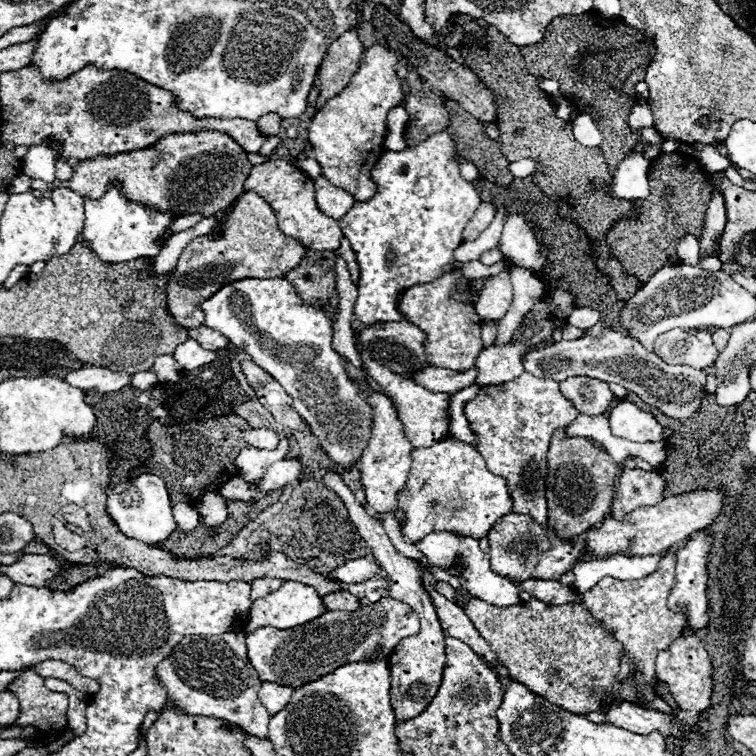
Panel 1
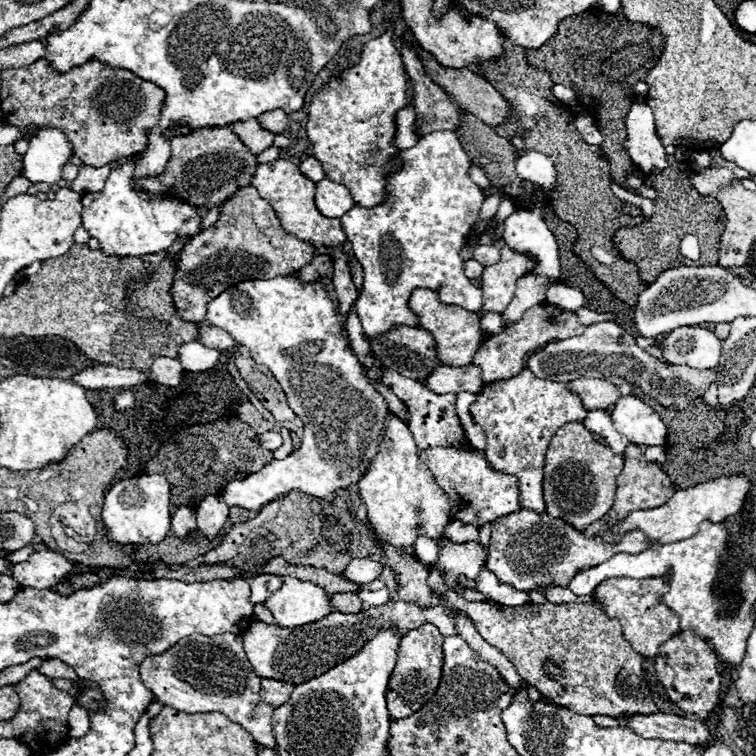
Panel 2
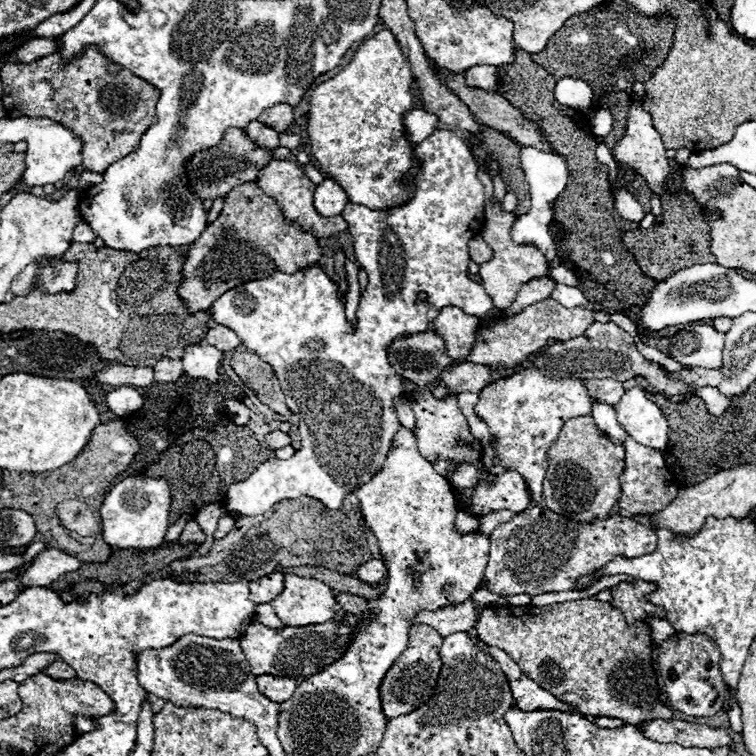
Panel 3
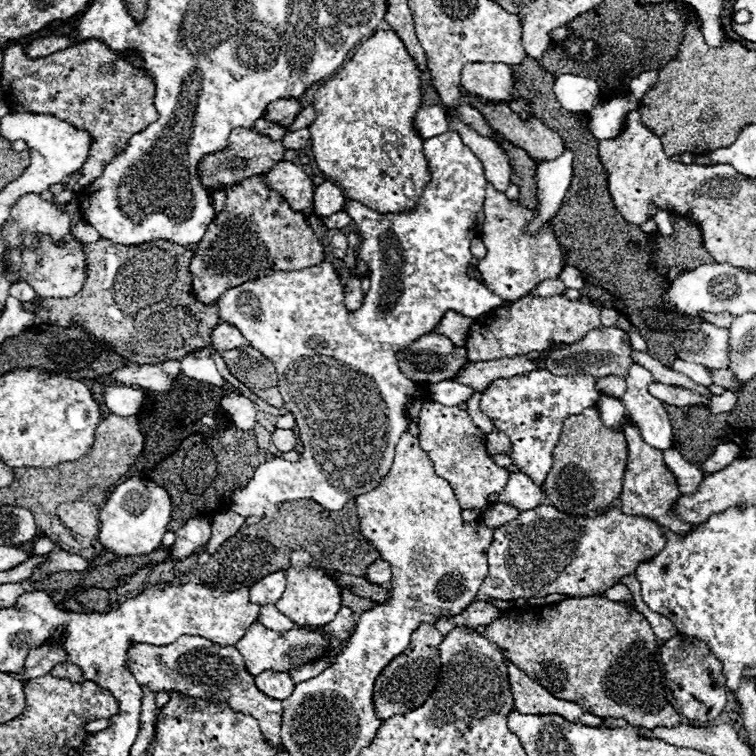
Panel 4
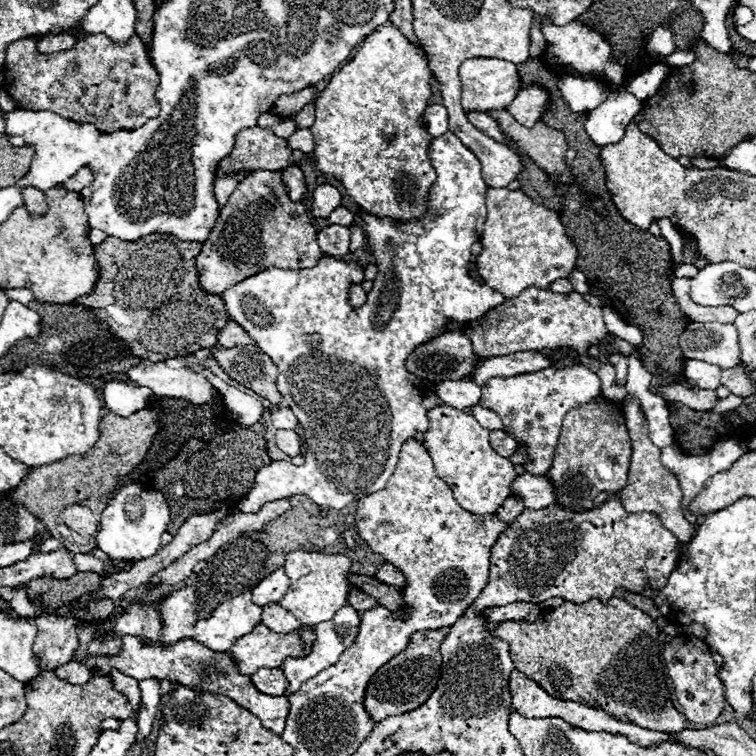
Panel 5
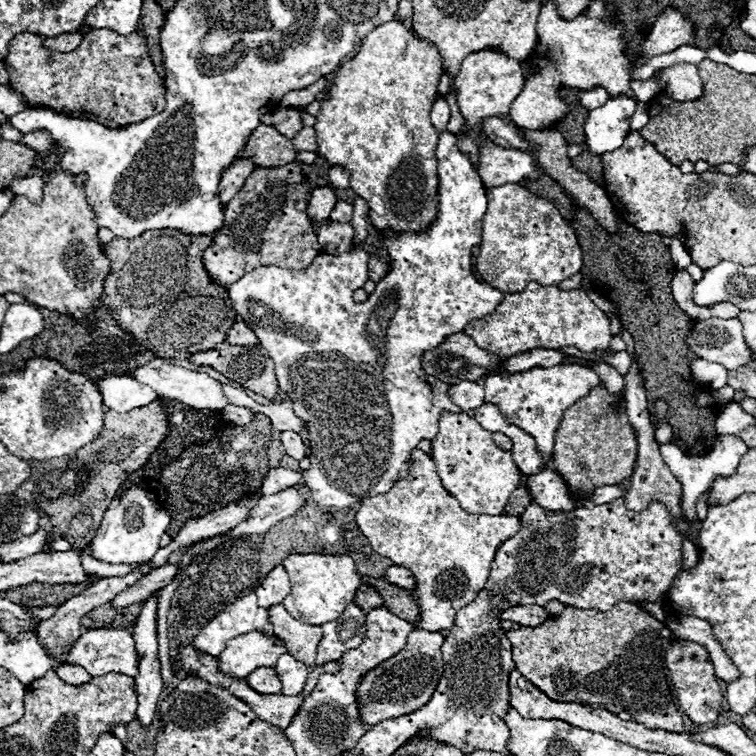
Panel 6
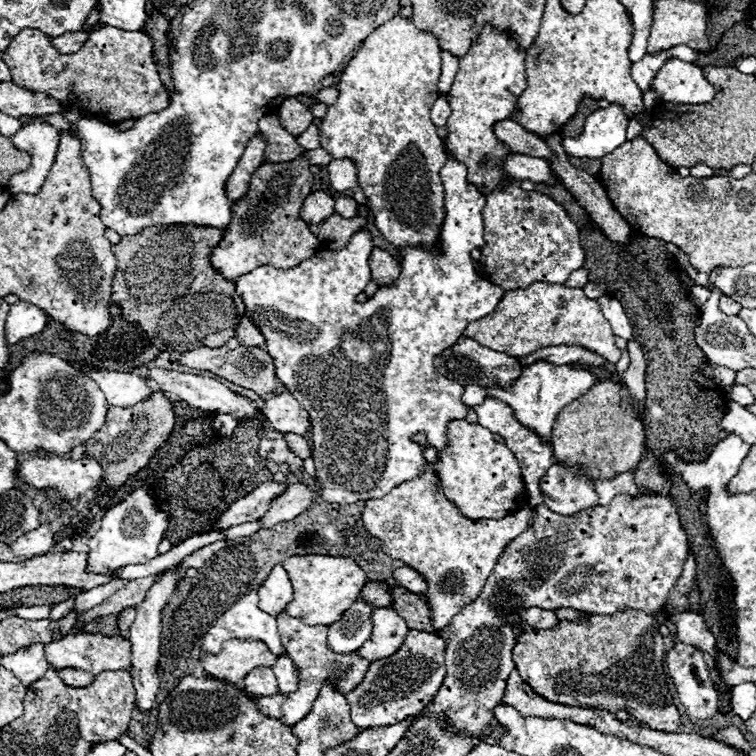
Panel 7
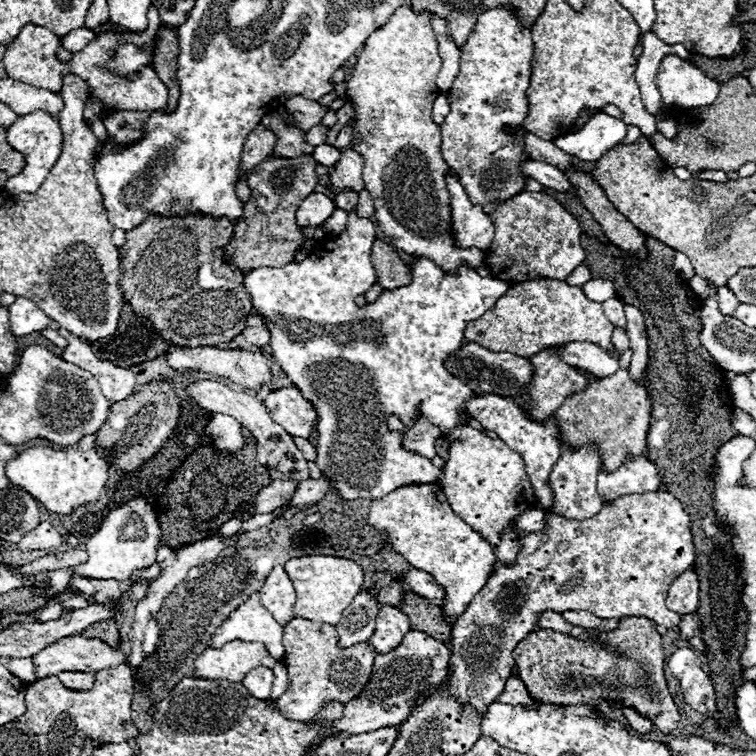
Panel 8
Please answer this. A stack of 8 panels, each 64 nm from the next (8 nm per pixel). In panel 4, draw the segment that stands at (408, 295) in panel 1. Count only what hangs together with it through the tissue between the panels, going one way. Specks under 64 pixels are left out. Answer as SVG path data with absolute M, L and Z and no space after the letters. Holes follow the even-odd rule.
M446 312L446 316L442 316L442 320L438 322L438 326L434 330L438 334L444 334L446 338L450 338L454 346L466 346L472 324L474 324L472 318L466 318L458 312Z

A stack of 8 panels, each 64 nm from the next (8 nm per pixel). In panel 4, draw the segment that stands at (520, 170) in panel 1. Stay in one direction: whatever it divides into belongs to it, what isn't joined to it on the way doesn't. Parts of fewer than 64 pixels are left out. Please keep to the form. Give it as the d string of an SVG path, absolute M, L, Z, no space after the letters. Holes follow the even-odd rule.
M564 152L554 160L534 160L536 172L536 212L534 218L524 226L528 234L536 234L548 220L558 212L562 198L566 196L572 179L573 152ZM564 268L558 278L560 278L568 288L576 288L576 290L582 290L582 288L584 288L582 274L580 274L580 270L576 270L576 268Z

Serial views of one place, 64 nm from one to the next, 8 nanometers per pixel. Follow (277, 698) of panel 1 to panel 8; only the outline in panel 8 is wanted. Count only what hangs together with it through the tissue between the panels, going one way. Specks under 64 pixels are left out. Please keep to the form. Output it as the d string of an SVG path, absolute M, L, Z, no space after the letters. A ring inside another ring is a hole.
M254 668L242 680L242 684L248 688L248 692L254 698L260 698L260 700L268 700L270 698L272 682L274 682L274 674L272 674L270 668Z

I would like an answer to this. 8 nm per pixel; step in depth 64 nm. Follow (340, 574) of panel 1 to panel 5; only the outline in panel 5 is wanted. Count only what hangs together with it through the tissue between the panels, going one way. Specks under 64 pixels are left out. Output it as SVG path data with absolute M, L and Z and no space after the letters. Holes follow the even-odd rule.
M384 562L384 564L376 570L374 578L376 578L378 582L382 582L382 584L388 584L388 586L402 586L402 582L406 582L406 580L402 580L402 574L398 572L398 568L394 568L394 566L388 564L388 562Z

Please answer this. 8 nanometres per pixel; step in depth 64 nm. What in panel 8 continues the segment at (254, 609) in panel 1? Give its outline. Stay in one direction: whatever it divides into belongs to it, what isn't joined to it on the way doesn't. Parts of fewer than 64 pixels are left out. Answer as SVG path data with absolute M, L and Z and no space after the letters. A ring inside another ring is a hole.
M302 556L302 558L290 558L284 564L294 588L296 588L296 602L294 602L294 614L312 622L324 622L336 626L342 618L342 612L346 606L354 600L354 596L360 592L364 584L364 570L354 562L346 558L334 558L334 556Z

